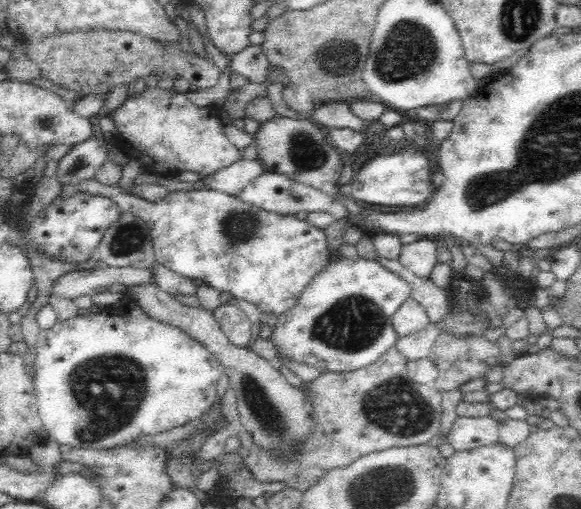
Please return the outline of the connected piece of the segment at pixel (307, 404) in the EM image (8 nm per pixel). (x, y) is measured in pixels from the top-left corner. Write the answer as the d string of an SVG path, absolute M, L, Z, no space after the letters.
M154 282L144 285L126 286L124 292L151 319L171 324L184 331L189 337L208 348L222 364L228 374L230 390L235 392L235 403L242 429L252 435L253 446L249 449L247 468L251 476L260 482L273 480L285 483L286 487L305 492L316 483L326 471L348 467L360 456L391 447L408 447L428 444L440 432L442 419L441 394L431 385L414 382L407 372L408 358L395 347L390 347L374 363L366 367L345 372L321 372L313 381L303 383L303 387L292 385L277 369L275 362L258 356L253 350L236 347L222 332L215 317L202 308L188 307L177 300L177 296L162 291Z

